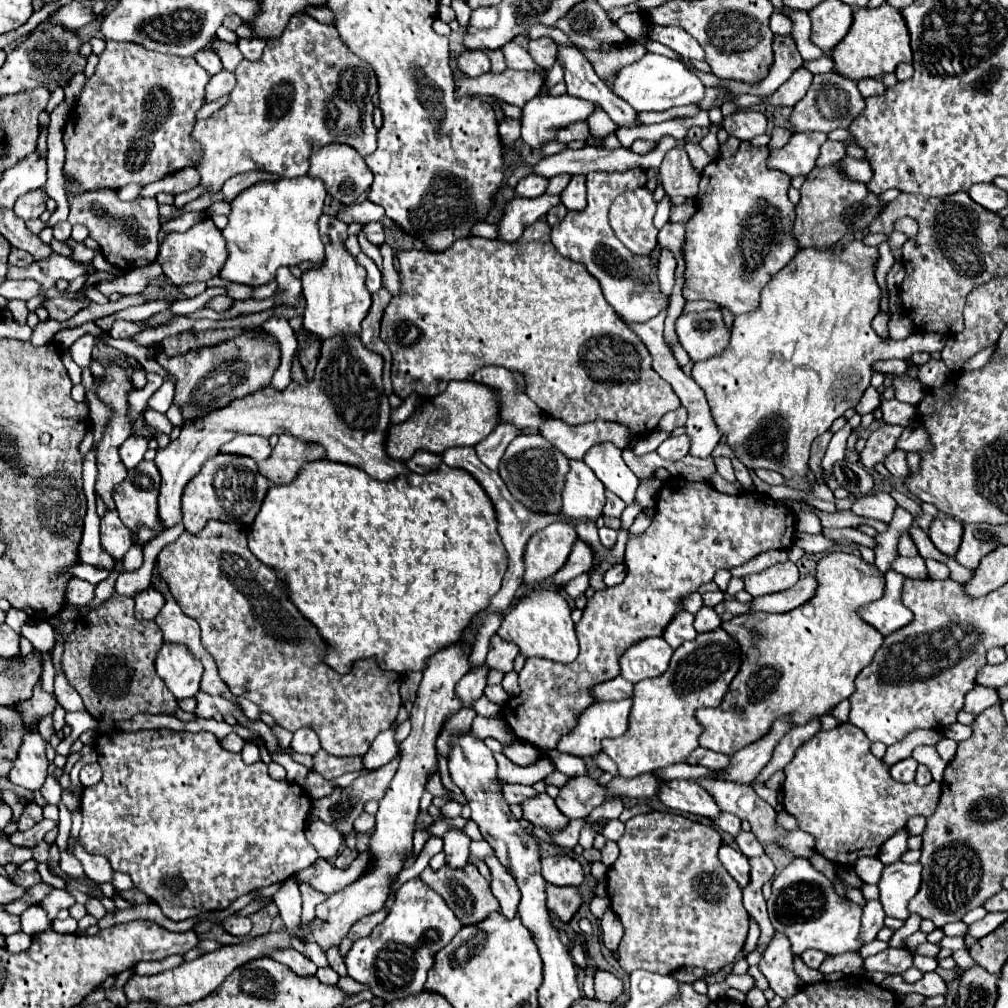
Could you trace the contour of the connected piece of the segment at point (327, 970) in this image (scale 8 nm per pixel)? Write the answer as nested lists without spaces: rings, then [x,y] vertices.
[[[320,967],[316,971],[316,977],[322,981],[322,983],[328,983],[328,985],[336,985],[338,983],[338,973],[332,969],[332,967]]]

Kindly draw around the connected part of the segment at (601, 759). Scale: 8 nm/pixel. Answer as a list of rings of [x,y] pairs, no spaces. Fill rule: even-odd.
[[[600,751],[600,753],[596,753],[592,759],[594,759],[594,763],[596,763],[596,765],[598,765],[602,771],[608,771],[608,773],[612,773],[612,775],[618,775],[616,765],[612,763],[612,759],[610,759],[608,755],[604,755],[602,751]]]

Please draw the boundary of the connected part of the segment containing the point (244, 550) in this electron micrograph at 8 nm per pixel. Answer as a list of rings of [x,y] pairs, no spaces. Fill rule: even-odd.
[[[208,521],[206,527],[196,535],[184,531],[178,541],[160,551],[158,571],[168,583],[182,611],[198,621],[202,629],[202,645],[216,659],[220,677],[230,687],[232,695],[242,695],[254,701],[260,711],[272,715],[280,727],[288,731],[312,727],[320,737],[322,749],[328,753],[362,757],[378,733],[386,731],[394,723],[402,705],[398,691],[402,675],[380,669],[374,659],[356,661],[346,675],[336,673],[322,657],[328,643],[290,601],[278,571],[258,561],[248,549],[246,529],[240,523]]]

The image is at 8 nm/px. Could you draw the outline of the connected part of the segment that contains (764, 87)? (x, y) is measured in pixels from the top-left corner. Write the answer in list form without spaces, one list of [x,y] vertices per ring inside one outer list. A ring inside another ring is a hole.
[[[780,35],[774,37],[774,67],[768,73],[770,77],[760,87],[748,87],[746,83],[738,83],[738,81],[722,81],[714,73],[698,71],[689,60],[685,61],[680,55],[679,58],[682,63],[688,64],[687,67],[695,75],[702,79],[702,83],[706,87],[722,87],[722,89],[728,89],[730,93],[754,93],[754,95],[772,95],[792,75],[792,71],[796,71],[804,63],[798,49],[796,49],[794,39],[780,37]]]

